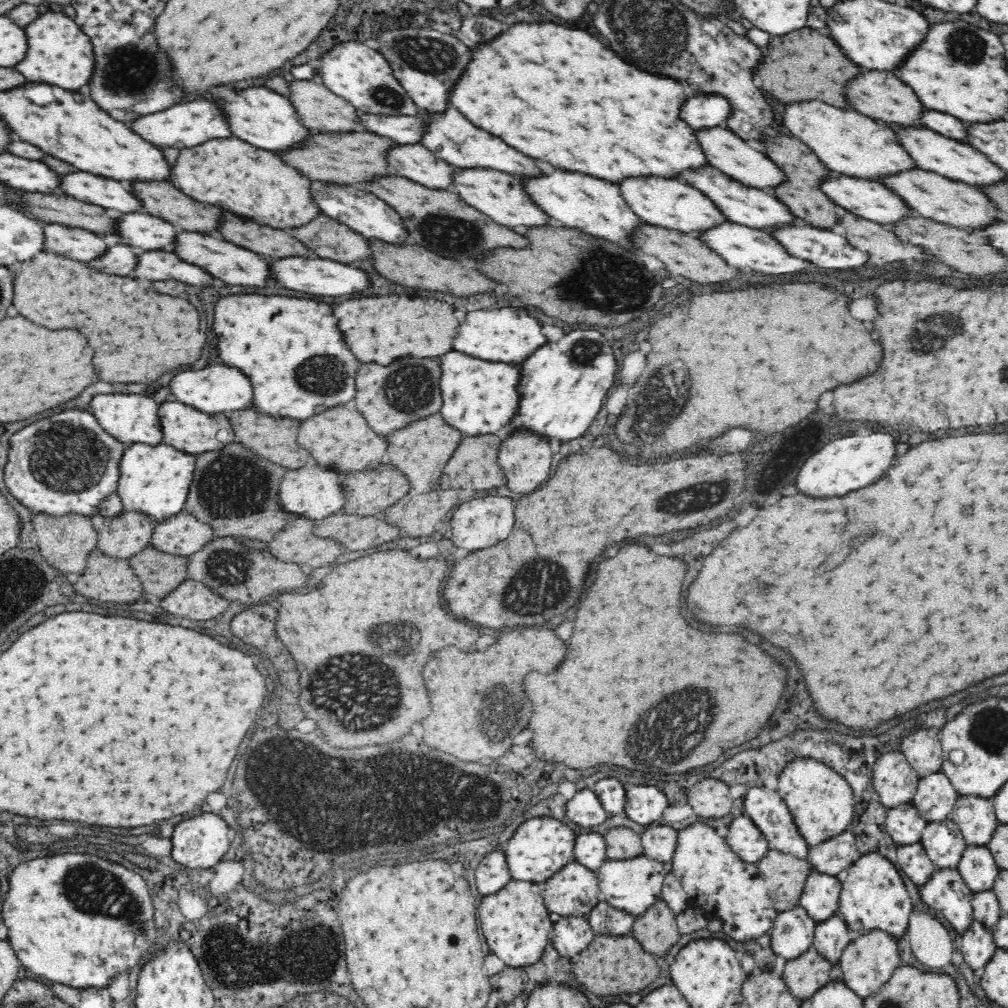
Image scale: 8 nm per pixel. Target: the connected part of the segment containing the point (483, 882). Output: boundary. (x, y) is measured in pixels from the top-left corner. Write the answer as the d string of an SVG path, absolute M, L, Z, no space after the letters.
M503 852L488 854L476 870L476 884L481 898L500 893L511 881L509 866Z

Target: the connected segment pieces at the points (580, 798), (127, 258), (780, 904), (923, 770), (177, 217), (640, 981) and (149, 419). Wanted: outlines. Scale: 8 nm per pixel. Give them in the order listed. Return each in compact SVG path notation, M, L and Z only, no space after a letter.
M585 787L570 799L569 818L572 823L589 830L605 822L608 813L602 809L596 793Z
M121 242L110 247L106 256L102 256L100 260L92 260L90 264L98 264L98 268L102 268L102 272L130 276L138 268L138 252L136 250L140 249Z
M768 850L764 859L757 863L757 867L777 911L784 912L799 905L802 890L812 872L807 859Z
M920 730L902 742L901 753L919 779L941 772L942 746L936 730Z
M134 184L134 190L142 192L144 212L162 217L180 230L214 232L220 228L224 210L220 206L202 204L172 184Z
M630 934L625 936L596 935L592 944L571 963L574 978L596 996L638 994L658 978L658 962L646 956L639 942Z
M98 394L90 402L90 412L96 416L98 424L116 440L123 444L160 444L162 442L162 430L158 428L158 404L140 394Z

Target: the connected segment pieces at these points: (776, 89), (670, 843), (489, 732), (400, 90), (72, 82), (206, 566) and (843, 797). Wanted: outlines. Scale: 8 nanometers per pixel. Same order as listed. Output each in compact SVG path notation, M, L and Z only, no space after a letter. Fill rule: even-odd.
M796 30L785 35L772 35L767 48L760 49L765 53L765 60L756 68L756 76L766 93L786 104L806 102L810 94L814 100L840 108L852 108L853 104L846 98L846 84L860 74L860 66L852 64L852 60L830 36L810 30L810 34L802 38L802 32Z
M666 824L648 826L641 834L643 854L661 863L670 862L678 846L678 832Z
M546 628L506 632L486 652L462 654L456 648L436 652L434 658L424 666L424 682L434 708L434 712L422 722L424 744L430 748L442 748L442 752L454 752L454 756L474 762L502 756L502 752L510 746L510 740L514 740L510 730L522 732L522 724L526 724L522 680L526 680L528 672L550 674L558 668L564 656L564 642ZM468 656L472 662L468 662Z
M346 42L332 52L322 54L319 59L322 64L318 67L318 81L350 101L361 113L374 116L414 116L422 112L394 75L390 61L366 44Z
M46 9L36 22L26 28L26 32L30 32L30 56L26 56L26 60L22 60L22 64L18 64L16 68L28 80L48 82L70 90L78 90L92 82L92 76L96 72L94 43L72 17L62 11Z
M218 538L204 544L200 552L188 556L187 570L190 578L208 586L214 594L238 604L256 602L258 598L268 596L274 590L298 588L306 582L306 574L300 572L298 564L286 564L282 560L276 560L266 548L266 544L254 540L242 540L242 538Z
M808 758L794 759L784 768L779 780L776 791L784 799L798 826L799 835L808 847L817 847L848 830L856 802L846 780L842 780L842 776L838 776L832 768Z

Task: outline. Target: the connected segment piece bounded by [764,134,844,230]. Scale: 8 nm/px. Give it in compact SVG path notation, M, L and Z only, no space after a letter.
M770 134L764 152L788 175L788 182L780 184L770 192L778 196L778 199L784 201L792 209L792 213L797 216L800 223L821 229L839 230L840 218L842 218L840 214L844 210L840 210L840 205L822 189L822 182L826 178L836 176L836 173L824 165L824 161L820 159L818 153L814 152L810 145L804 144L798 137L790 138L778 134Z

